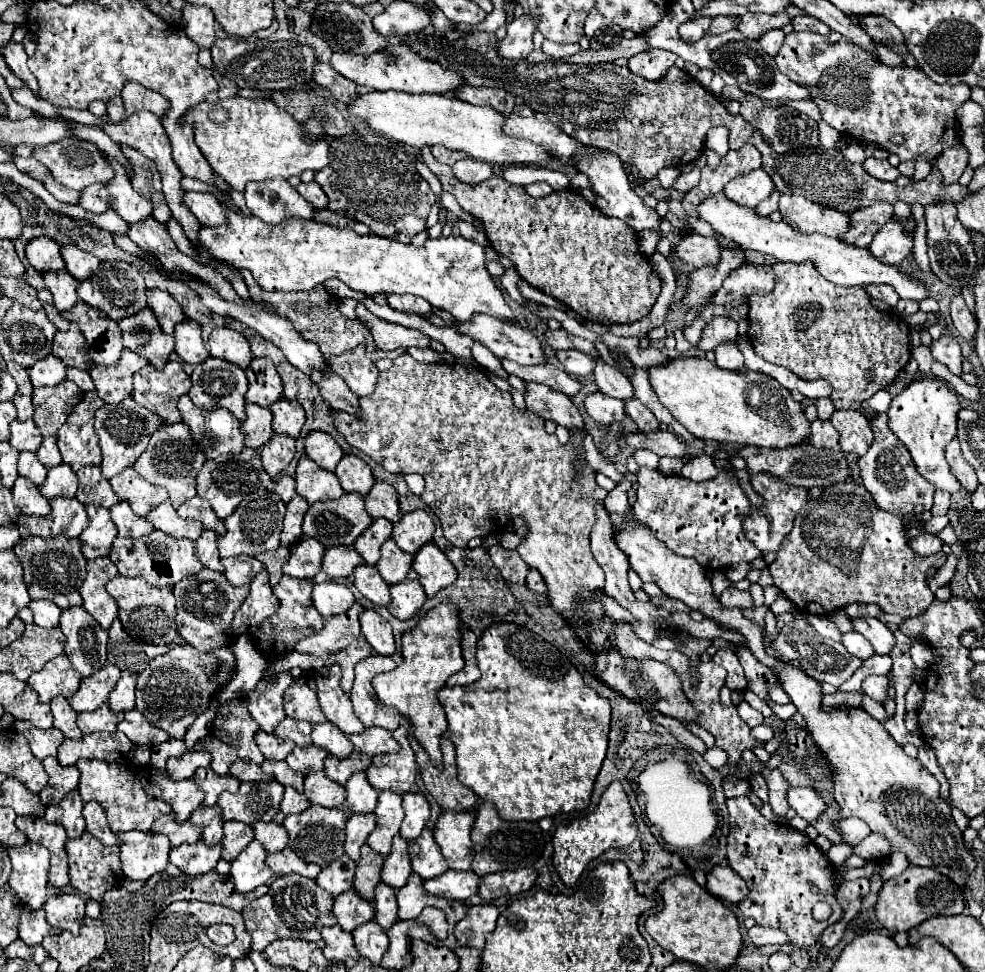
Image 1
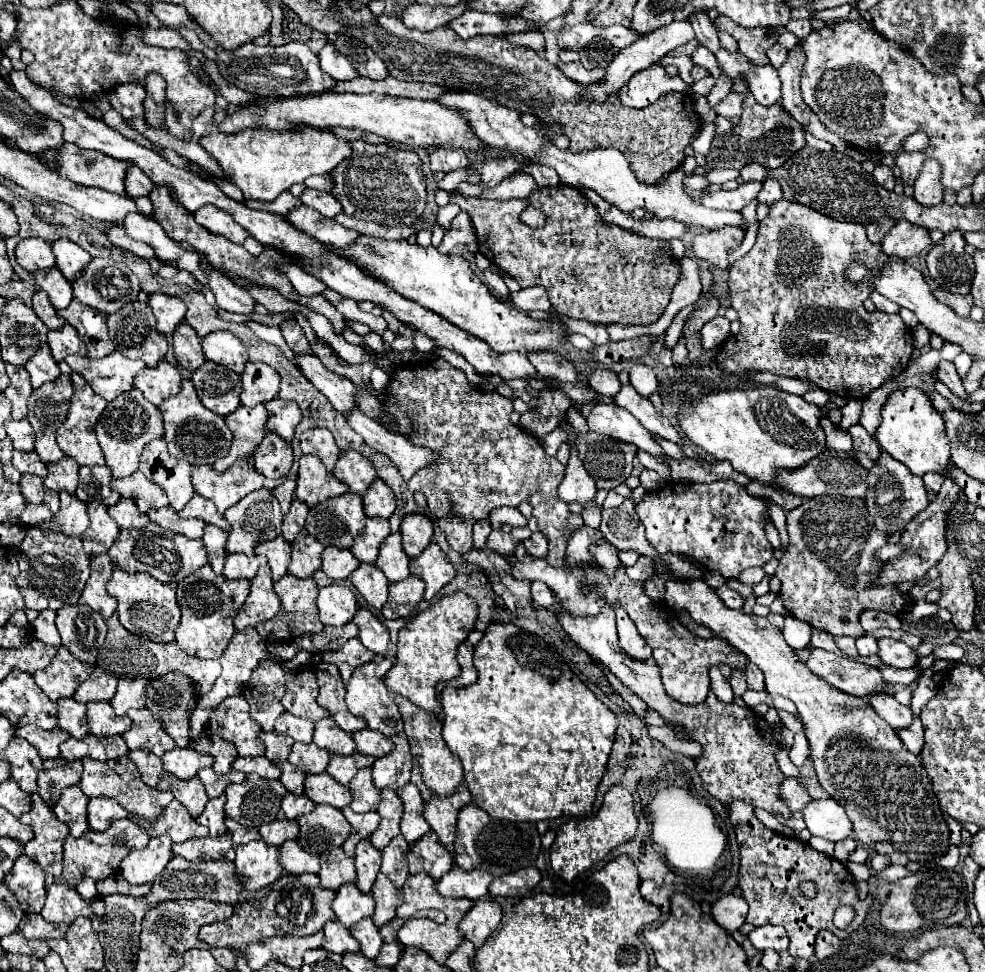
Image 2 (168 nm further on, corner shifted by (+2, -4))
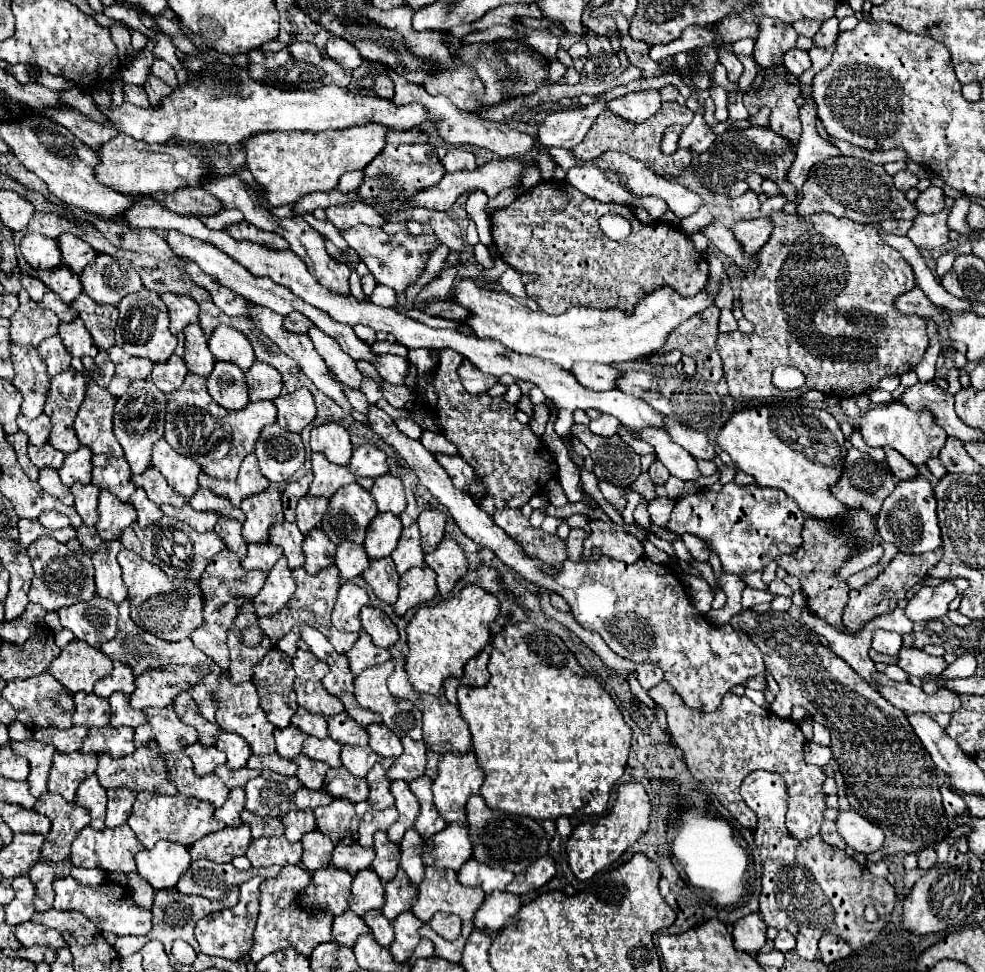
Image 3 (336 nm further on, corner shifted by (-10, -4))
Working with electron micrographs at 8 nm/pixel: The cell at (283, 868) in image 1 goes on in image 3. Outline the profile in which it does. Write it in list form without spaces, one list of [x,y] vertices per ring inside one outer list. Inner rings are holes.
[[[310,831],[302,837],[302,867],[308,869],[310,873],[314,873],[316,869],[324,869],[330,865],[330,857],[332,857],[332,849],[334,843],[322,835],[320,831]]]

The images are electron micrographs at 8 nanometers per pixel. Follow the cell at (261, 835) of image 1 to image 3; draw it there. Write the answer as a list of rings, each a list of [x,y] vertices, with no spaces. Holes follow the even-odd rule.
[[[304,809],[304,811],[290,811],[282,817],[284,821],[284,835],[288,841],[300,841],[304,833],[316,829],[316,821],[314,821],[314,813],[310,809]]]

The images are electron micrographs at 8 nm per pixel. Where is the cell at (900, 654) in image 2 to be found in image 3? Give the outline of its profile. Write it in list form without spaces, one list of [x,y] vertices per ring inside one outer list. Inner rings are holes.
[[[902,647],[898,653],[898,667],[904,669],[910,677],[922,677],[926,673],[938,675],[946,669],[944,657],[932,657],[924,649]]]

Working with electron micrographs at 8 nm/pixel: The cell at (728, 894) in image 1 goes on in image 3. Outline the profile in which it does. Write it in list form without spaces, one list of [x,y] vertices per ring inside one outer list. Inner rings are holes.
[[[750,913],[738,919],[732,925],[732,937],[734,937],[734,947],[738,951],[746,953],[760,951],[766,941],[766,923],[762,921],[760,913]]]

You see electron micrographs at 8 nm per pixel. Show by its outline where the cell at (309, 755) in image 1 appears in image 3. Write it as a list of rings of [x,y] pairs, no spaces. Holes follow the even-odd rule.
[[[308,737],[302,745],[302,753],[310,759],[318,759],[328,763],[330,767],[342,767],[340,761],[340,743],[332,741],[330,737],[326,739],[316,739],[316,737]]]

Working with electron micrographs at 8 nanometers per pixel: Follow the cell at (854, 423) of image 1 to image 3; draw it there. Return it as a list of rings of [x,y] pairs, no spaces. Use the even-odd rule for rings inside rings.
[[[884,449],[884,453],[886,453],[886,463],[896,479],[908,479],[918,475],[918,467],[914,467],[910,461],[904,461],[904,457],[900,457],[900,453],[896,453],[894,449]]]

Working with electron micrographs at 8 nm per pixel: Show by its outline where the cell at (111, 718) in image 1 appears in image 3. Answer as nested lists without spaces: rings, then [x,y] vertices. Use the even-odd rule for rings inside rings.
[[[112,693],[110,695],[110,707],[112,707],[112,719],[110,719],[110,725],[112,727],[140,727],[146,723],[146,715],[144,711],[136,711],[130,707],[128,703],[128,695],[124,693]]]

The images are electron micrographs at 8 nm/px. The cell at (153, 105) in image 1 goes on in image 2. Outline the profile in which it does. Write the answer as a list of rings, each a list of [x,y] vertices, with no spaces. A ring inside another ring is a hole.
[[[122,83],[118,87],[108,95],[112,107],[122,117],[142,117],[144,115],[142,101],[146,97],[144,85],[140,85],[140,83]]]

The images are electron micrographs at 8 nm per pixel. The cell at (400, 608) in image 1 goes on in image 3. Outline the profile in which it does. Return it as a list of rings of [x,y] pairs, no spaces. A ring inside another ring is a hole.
[[[416,567],[416,569],[408,569],[402,577],[400,577],[400,595],[398,601],[394,603],[394,611],[398,617],[404,617],[408,609],[418,607],[426,601],[432,601],[438,593],[436,587],[436,573],[428,567]]]

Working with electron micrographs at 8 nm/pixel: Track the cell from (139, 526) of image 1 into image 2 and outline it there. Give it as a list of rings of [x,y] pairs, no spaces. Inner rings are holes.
[[[120,499],[116,505],[108,507],[110,517],[120,525],[120,529],[144,529],[150,523],[148,515],[140,513],[132,499]]]

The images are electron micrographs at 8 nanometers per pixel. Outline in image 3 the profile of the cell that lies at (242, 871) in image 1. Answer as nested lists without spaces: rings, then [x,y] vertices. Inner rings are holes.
[[[260,837],[254,839],[246,851],[252,867],[270,867],[270,865],[298,865],[302,857],[300,843],[288,843],[286,837]]]

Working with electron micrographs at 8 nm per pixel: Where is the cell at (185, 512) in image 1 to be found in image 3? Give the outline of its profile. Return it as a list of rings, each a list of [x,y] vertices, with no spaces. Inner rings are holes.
[[[200,487],[198,493],[190,499],[190,505],[196,511],[214,511],[214,513],[218,513],[222,517],[232,517],[232,519],[236,519],[240,523],[244,521],[244,513],[238,507],[234,507],[230,501],[214,495],[210,489]]]

